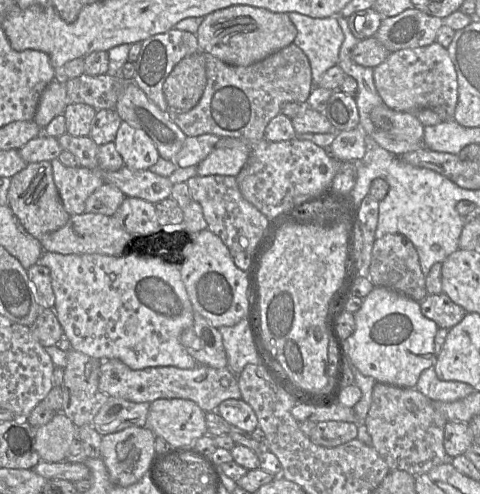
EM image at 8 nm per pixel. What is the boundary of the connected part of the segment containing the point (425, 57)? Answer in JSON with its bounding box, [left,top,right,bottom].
[373,41,458,121]

